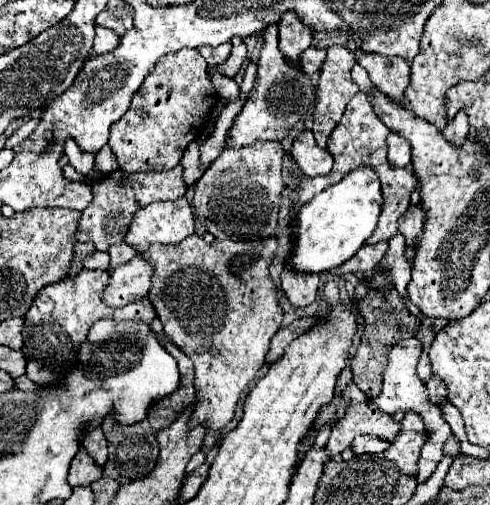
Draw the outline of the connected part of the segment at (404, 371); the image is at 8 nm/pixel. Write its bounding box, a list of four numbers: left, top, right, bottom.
[372,337,452,483]

